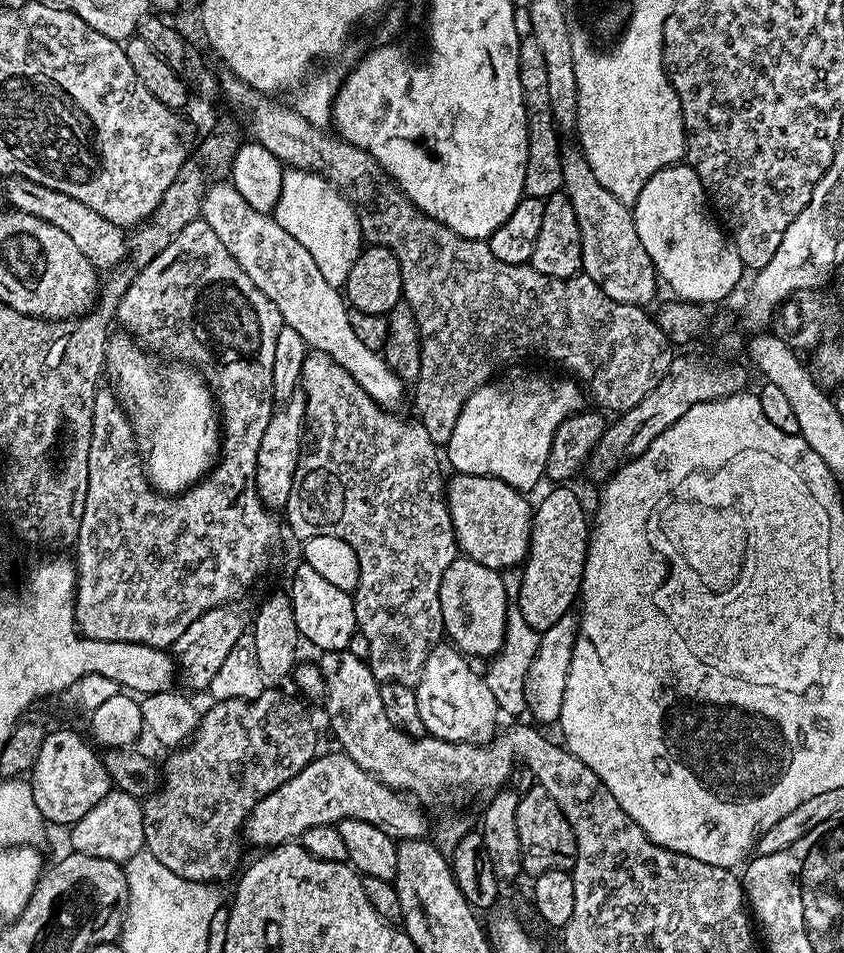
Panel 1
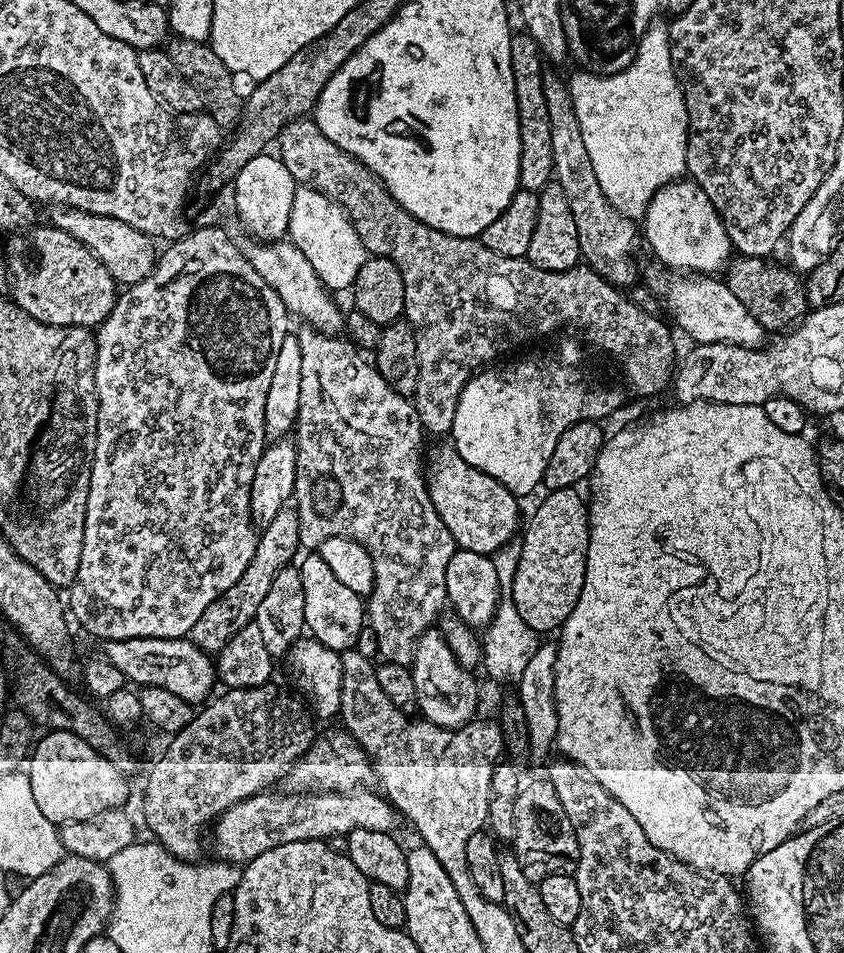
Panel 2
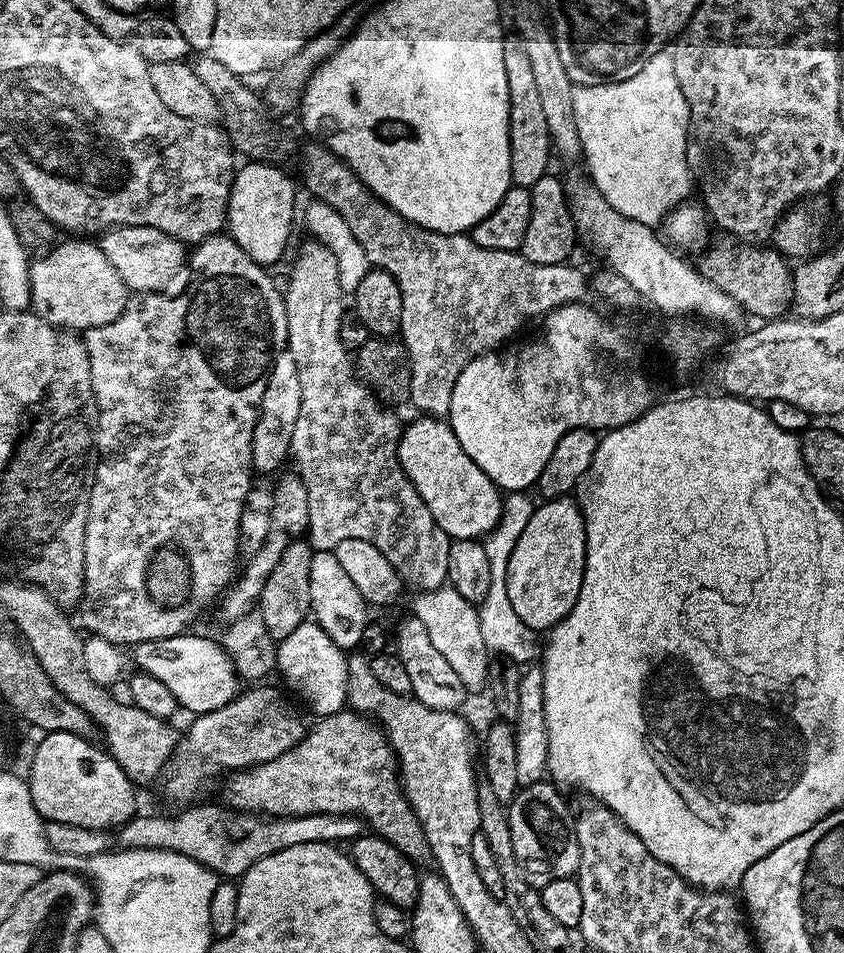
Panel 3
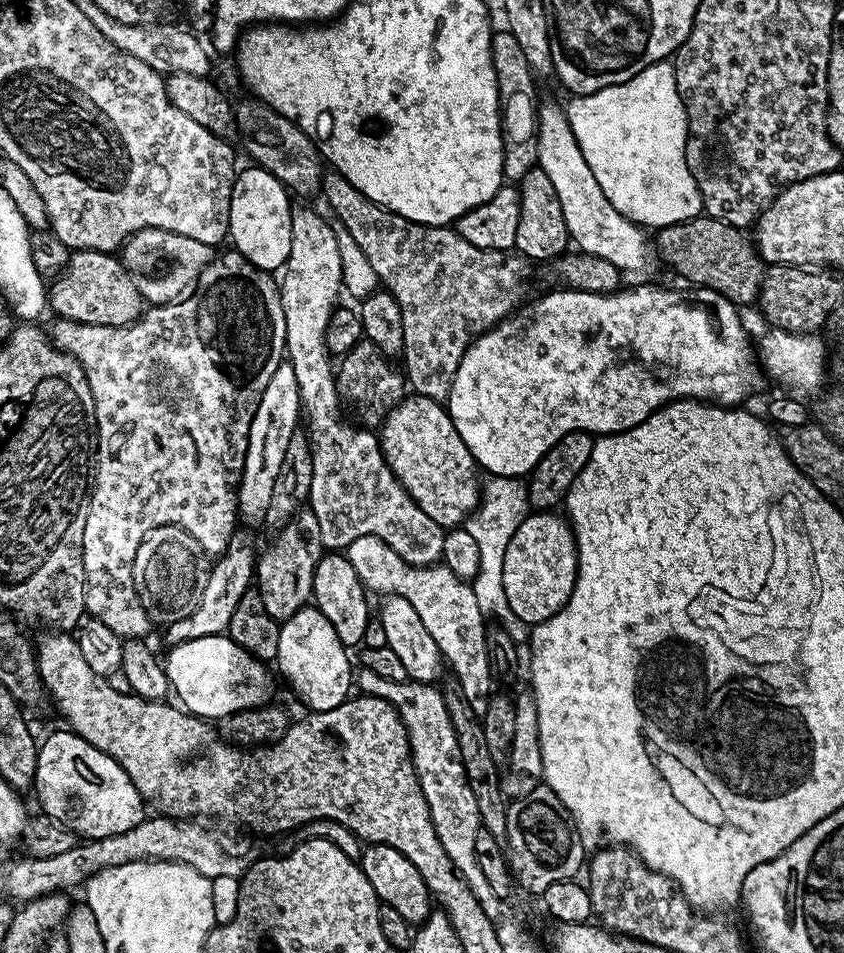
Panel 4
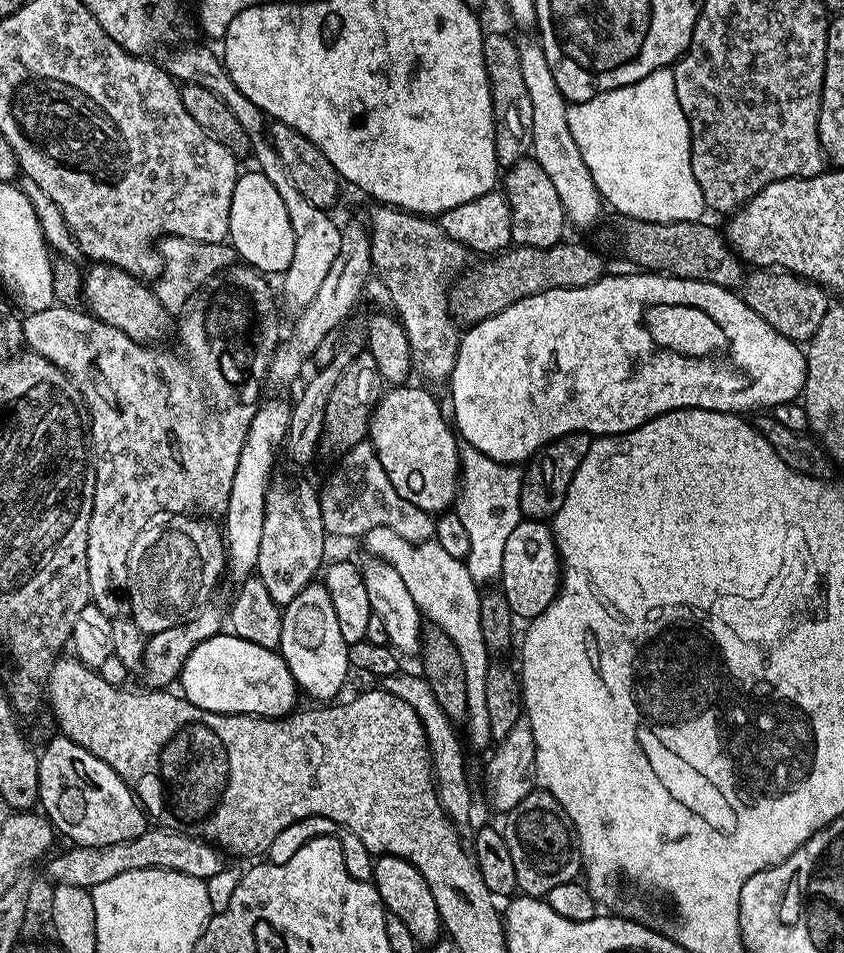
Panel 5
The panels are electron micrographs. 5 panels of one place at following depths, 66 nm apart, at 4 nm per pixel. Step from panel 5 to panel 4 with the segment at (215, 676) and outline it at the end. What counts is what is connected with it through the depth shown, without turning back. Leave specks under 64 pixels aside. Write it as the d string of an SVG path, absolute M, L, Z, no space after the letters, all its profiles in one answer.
M226 634L194 638L190 642L173 644L163 657L164 672L168 675L171 691L176 692L185 712L209 722L220 722L235 712L258 708L269 703L272 680L268 677L269 665L251 656Z

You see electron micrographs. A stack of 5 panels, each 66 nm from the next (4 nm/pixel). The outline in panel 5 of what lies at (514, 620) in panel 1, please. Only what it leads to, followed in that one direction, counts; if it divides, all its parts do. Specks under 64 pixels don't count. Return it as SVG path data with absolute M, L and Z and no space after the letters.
M466 443L460 444L460 468L461 490L454 514L470 537L470 554L464 561L471 580L477 586L486 586L499 579L507 539L524 518L521 510L523 469L519 465L494 462Z

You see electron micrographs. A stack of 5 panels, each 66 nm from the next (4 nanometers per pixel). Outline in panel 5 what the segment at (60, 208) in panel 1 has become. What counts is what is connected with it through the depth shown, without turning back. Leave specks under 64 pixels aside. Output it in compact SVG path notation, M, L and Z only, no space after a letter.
M165 236L159 241L160 274L154 281L154 291L158 302L169 315L181 315L197 292L213 276L220 275L226 268L233 267L238 255L231 243L201 238L191 240L189 236Z

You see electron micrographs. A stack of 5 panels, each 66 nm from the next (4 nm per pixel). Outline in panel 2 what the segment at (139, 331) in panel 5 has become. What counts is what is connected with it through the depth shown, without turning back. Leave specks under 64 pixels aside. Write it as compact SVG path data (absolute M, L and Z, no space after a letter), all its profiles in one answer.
M35 226L11 237L8 244L10 296L38 322L89 330L103 324L116 305L118 285L96 255L61 228Z

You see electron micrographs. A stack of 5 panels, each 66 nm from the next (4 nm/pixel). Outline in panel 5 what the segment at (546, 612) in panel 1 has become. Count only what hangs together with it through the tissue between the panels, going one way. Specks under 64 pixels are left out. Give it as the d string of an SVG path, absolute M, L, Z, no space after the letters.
M522 519L520 524L511 531L510 538L507 539L498 579L499 587L503 589L513 615L521 621L524 619L524 622L530 622L535 616L542 614L546 610L546 606L550 606L550 602L556 600L556 595L560 592L561 579L560 552L556 549L556 539L552 537L551 527L543 520Z

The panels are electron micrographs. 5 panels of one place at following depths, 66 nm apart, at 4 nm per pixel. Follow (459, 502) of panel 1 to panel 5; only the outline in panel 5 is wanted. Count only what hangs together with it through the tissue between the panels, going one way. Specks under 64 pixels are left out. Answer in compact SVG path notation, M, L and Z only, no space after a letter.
M404 386L399 390L383 393L372 411L367 439L378 454L378 462L382 462L382 470L386 470L386 478L390 478L390 486L394 486L394 490L398 490L398 494L406 498L406 502L429 514L444 514L457 503L461 490L458 436L445 409L444 412L440 409L439 402L426 389L412 387Z

